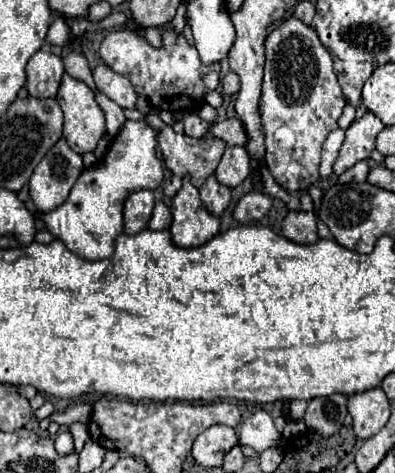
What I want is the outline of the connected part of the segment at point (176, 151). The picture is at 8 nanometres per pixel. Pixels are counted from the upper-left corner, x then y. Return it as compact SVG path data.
M149 114L145 118L145 122L153 124L153 128L159 130L159 148L161 148L161 154L163 154L163 160L165 160L165 166L175 174L175 176L191 176L191 184L195 188L201 188L203 182L215 172L223 152L225 152L225 142L219 140L219 138L191 138L187 134L175 134L171 126L163 124L163 120L159 116L153 116Z

